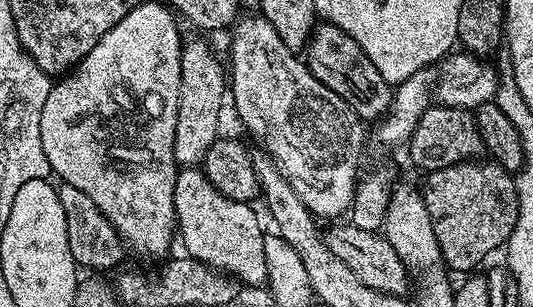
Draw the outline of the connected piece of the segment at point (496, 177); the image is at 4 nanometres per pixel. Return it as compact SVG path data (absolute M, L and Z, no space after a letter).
M474 160L472 162L460 162L458 166L448 166L447 168L439 168L438 170L428 171L427 177L429 178L423 185L423 193L425 195L425 204L427 208L427 216L431 218L431 228L435 232L435 240L439 240L439 252L443 256L446 267L450 271L465 270L464 272L473 272L478 269L477 266L484 260L488 254L493 254L502 249L505 241L511 236L511 232L515 228L515 220L517 219L517 183L514 175L510 171L505 170L501 165L492 160Z

